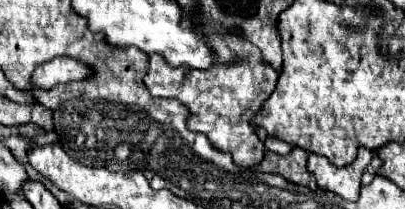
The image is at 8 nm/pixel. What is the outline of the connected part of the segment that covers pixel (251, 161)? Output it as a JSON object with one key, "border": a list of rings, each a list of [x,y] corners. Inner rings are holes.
{"border":[[[227,34],[225,40],[241,56],[239,62],[229,66],[221,66],[215,62],[209,70],[191,70],[183,66],[173,68],[162,56],[151,54],[145,74],[145,86],[153,96],[175,98],[185,104],[191,112],[191,116],[187,118],[187,128],[205,134],[217,150],[229,152],[237,166],[249,168],[257,166],[265,156],[265,146],[257,138],[257,130],[253,128],[251,118],[271,96],[279,76],[269,64],[263,64],[261,52],[251,42],[245,42],[243,36]]]}

